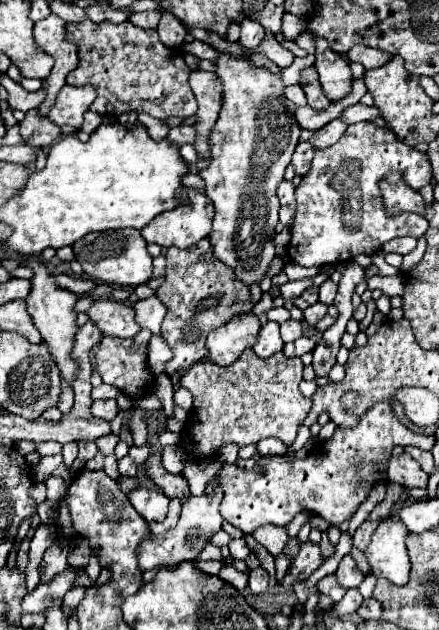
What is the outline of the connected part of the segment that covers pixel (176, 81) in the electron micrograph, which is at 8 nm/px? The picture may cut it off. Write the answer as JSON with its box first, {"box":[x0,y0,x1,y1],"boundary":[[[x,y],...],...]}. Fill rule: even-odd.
{"box":[66,18,196,118],"boundary":[[[90,18],[80,24],[66,24],[66,36],[78,48],[80,64],[68,74],[70,86],[92,84],[98,92],[90,110],[102,116],[120,116],[124,112],[148,112],[154,118],[170,116],[190,118],[196,114],[196,98],[188,86],[190,68],[178,50],[170,50],[158,38],[156,30],[136,28],[128,20],[122,24],[94,24]]]}

